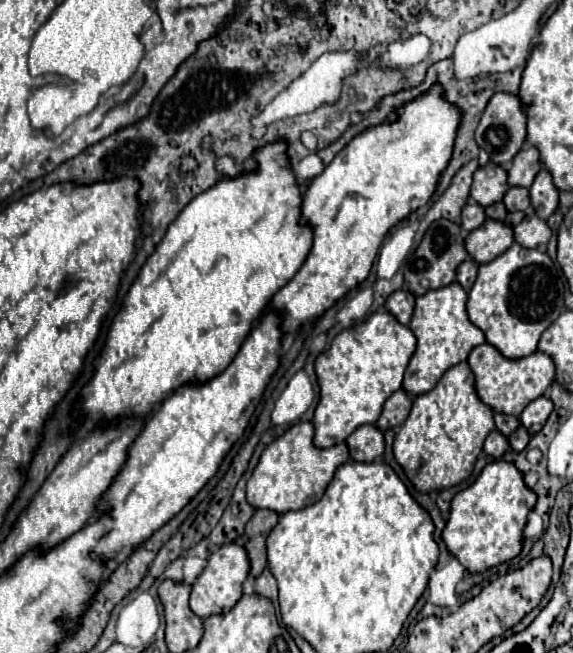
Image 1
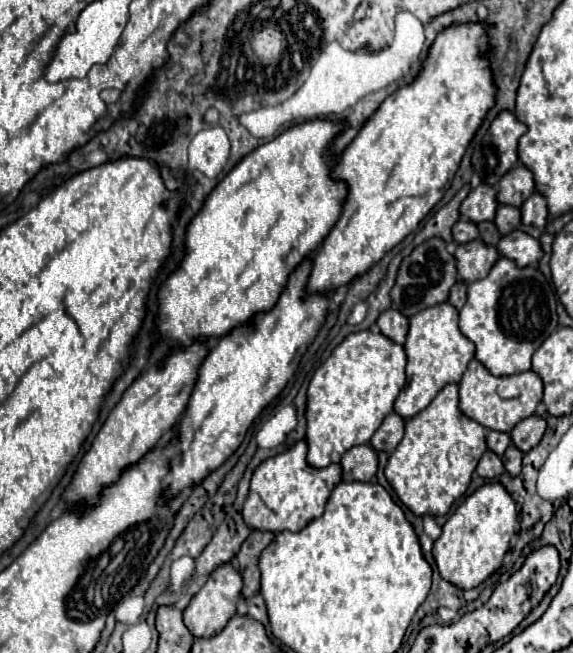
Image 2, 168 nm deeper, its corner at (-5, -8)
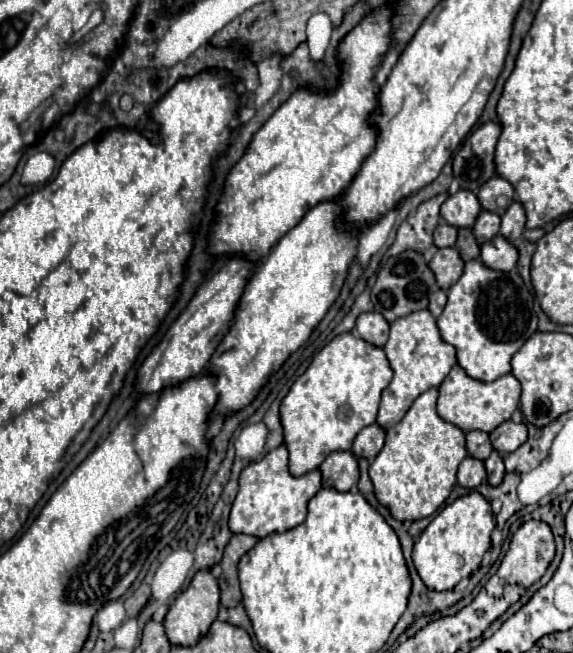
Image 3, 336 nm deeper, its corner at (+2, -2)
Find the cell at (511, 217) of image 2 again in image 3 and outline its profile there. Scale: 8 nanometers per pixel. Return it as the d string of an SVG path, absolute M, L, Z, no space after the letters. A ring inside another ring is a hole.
M480 212L480 216L476 218L474 226L472 226L472 232L476 236L476 242L488 242L492 240L500 230L500 216L494 214L494 212Z

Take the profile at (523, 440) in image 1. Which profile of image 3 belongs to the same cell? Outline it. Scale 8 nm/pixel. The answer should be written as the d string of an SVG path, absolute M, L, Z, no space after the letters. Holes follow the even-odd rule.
M492 452L488 460L484 460L484 466L486 466L486 482L490 486L498 486L504 478L504 462L502 462L502 456L498 452Z

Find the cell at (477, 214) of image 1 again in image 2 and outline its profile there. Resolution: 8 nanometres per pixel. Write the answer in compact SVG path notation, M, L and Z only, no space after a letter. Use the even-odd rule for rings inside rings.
M459 220L459 222L453 226L453 238L455 238L455 242L459 242L459 244L471 242L471 240L479 238L477 224L471 222L471 220Z

